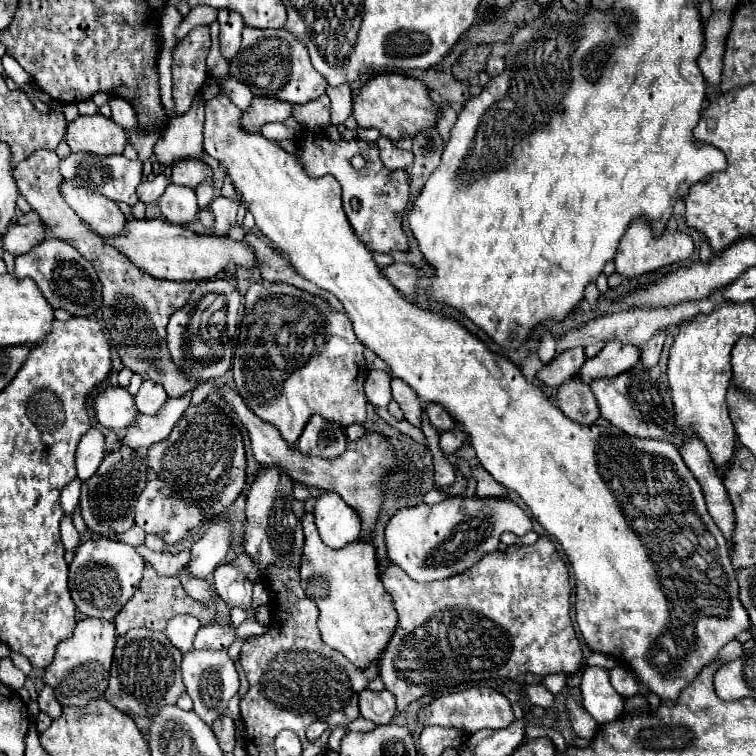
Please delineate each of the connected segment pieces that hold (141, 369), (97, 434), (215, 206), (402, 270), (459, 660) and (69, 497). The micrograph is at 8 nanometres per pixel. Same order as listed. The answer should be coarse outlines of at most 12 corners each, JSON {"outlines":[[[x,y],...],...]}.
{"outlines":[[[58,154],[14,168],[50,232],[88,258],[122,364],[182,396],[166,324],[196,281],[146,276],[62,200]],[[90,428],[76,450],[82,482],[98,470],[106,454],[104,434]],[[240,198],[212,200],[214,232],[226,236],[236,226]],[[394,262],[384,276],[406,296],[416,294],[418,268]],[[548,538],[418,584],[380,574],[398,712],[464,682],[574,674]],[[76,478],[60,494],[64,514],[78,506],[82,482]]]}

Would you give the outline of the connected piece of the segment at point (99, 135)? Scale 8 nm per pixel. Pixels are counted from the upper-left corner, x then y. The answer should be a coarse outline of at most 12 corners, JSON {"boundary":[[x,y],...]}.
{"boundary":[[100,112],[66,128],[72,152],[122,154],[128,136]]}

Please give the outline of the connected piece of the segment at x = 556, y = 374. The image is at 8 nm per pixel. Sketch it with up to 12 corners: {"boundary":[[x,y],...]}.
{"boundary":[[570,348],[542,366],[536,378],[560,386],[586,362],[584,348]]}

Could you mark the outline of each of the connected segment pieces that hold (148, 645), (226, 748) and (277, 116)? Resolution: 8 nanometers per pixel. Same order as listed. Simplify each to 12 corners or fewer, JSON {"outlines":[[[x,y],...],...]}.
{"outlines":[[[164,632],[116,640],[104,698],[148,732],[186,692]],[[220,716],[212,730],[222,752],[234,750],[234,722]],[[254,98],[242,126],[250,132],[262,124],[284,122],[290,104],[274,98]]]}

